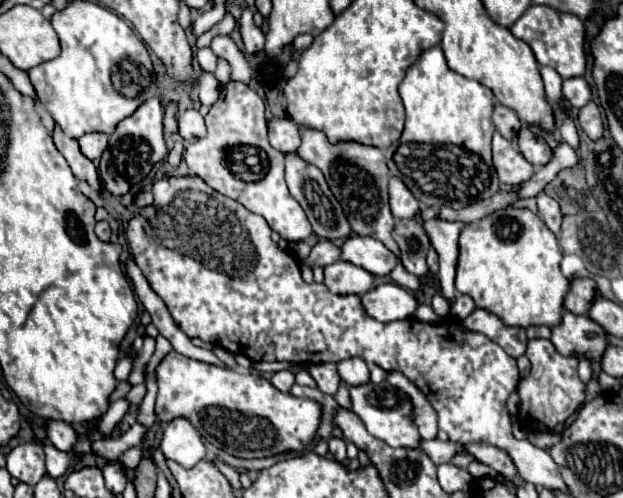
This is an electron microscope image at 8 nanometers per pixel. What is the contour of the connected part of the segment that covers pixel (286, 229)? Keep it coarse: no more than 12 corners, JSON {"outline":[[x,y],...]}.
{"outline":[[221,88],[191,174],[263,216],[283,240],[311,224],[267,140],[265,102]]}

